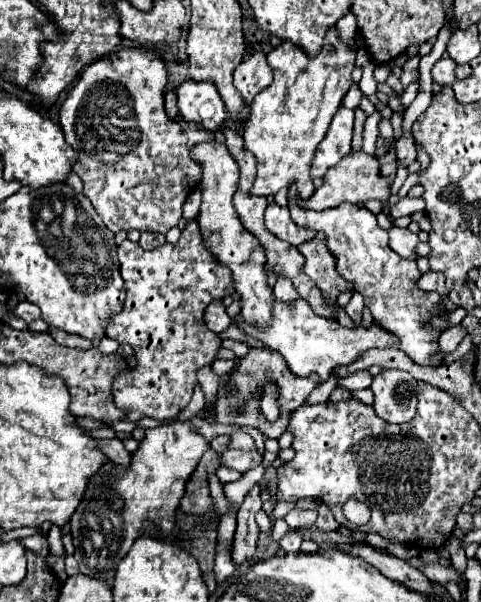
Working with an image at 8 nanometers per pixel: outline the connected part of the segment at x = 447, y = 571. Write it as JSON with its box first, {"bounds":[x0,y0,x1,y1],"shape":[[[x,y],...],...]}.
{"bounds":[409,558,465,584],"shape":[[[411,558],[409,560],[409,564],[411,566],[415,566],[415,568],[421,568],[423,570],[423,574],[431,580],[431,582],[439,582],[439,584],[447,584],[447,582],[455,582],[455,584],[463,584],[465,580],[463,580],[463,574],[459,574],[455,568],[453,568],[453,564],[447,564],[447,566],[443,566],[443,564],[423,564],[423,566],[419,566],[419,560],[417,558]]]}

